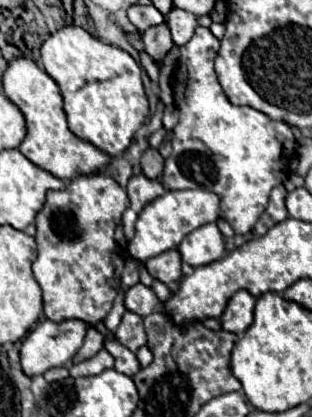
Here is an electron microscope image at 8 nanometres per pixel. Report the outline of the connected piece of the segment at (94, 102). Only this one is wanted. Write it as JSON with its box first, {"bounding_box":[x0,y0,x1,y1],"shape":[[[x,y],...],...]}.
{"bounding_box":[41,27,149,157],"shape":[[[63,27],[43,43],[41,63],[61,89],[71,133],[89,141],[109,157],[123,153],[149,115],[141,67],[135,59],[113,45],[97,41],[81,27]]]}

